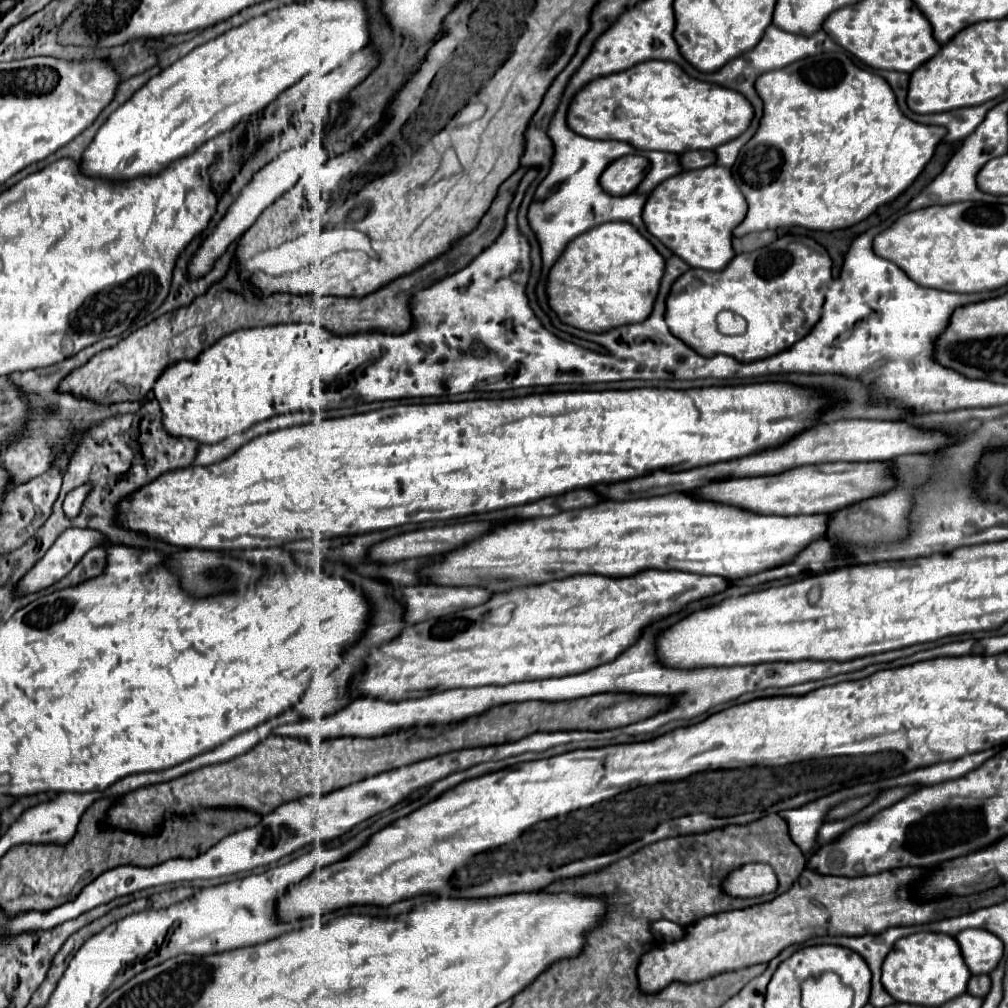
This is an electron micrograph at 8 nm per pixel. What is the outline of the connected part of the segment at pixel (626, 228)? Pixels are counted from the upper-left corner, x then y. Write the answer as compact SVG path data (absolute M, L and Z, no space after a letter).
M603 223L579 235L555 261L547 277L547 301L557 317L571 327L603 333L649 317L659 291L665 261L655 247L629 223Z

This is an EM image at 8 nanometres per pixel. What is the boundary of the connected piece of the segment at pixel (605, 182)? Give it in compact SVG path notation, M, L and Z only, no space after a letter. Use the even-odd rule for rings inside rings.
M641 155L615 159L601 175L599 183L605 191L635 191L649 171L649 161Z

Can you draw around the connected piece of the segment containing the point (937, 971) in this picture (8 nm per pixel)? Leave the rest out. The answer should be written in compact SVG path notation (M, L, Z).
M915 933L895 943L883 961L881 983L885 991L901 1003L939 1007L965 993L971 973L963 963L955 937L945 933Z

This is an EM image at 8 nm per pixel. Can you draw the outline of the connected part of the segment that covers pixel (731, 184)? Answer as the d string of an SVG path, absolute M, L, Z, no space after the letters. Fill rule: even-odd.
M709 165L703 169L681 171L659 183L647 197L643 223L647 223L651 235L655 235L689 267L721 271L735 255L731 247L731 231L741 223L745 211L747 203L743 195L739 195L731 171L723 165Z

